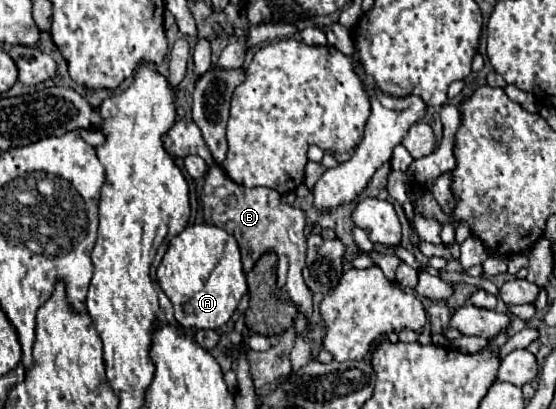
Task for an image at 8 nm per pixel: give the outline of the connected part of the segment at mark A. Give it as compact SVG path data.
M190 225L178 233L158 267L158 283L174 305L174 317L184 329L218 329L248 293L238 243L214 225Z

